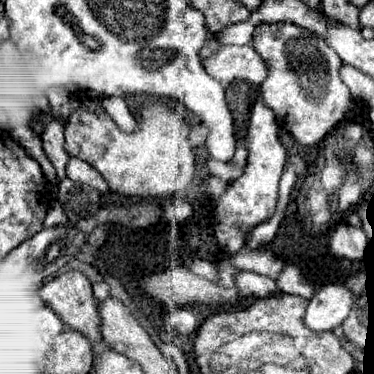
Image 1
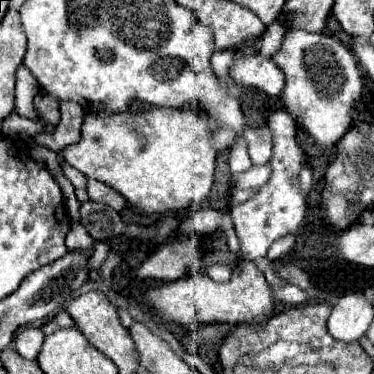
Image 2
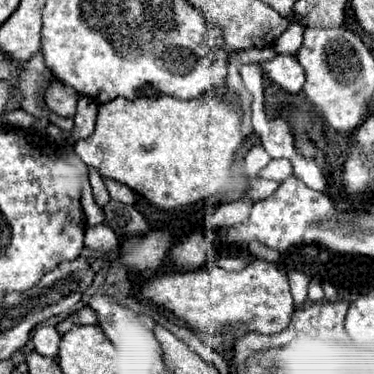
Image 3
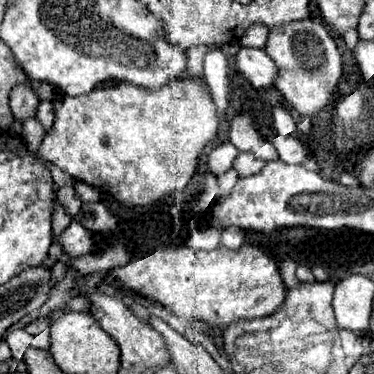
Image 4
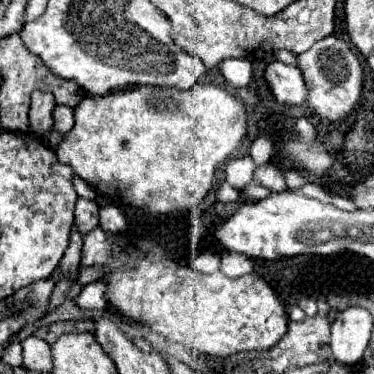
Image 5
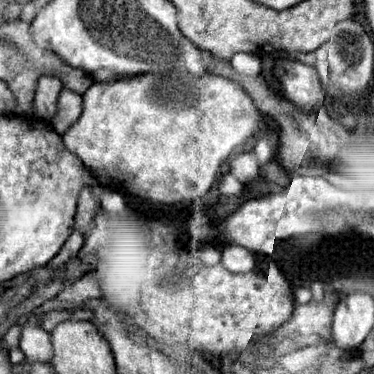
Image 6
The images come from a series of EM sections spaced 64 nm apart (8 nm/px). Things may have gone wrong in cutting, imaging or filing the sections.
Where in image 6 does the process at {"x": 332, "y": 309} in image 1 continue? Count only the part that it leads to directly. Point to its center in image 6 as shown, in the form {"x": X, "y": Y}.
{"x": 356, "y": 315}

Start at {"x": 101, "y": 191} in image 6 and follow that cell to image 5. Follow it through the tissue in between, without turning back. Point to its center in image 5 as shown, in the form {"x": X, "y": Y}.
{"x": 111, "y": 220}

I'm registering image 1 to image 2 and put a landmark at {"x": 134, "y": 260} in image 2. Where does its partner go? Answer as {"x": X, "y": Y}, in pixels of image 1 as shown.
{"x": 114, "y": 245}

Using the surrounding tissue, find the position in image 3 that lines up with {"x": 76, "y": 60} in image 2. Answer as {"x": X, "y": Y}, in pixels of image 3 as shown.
{"x": 91, "y": 55}

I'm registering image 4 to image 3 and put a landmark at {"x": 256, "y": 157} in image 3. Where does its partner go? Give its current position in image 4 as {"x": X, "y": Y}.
{"x": 222, "y": 150}

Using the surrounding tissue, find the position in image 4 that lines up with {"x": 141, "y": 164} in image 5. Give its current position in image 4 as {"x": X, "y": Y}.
{"x": 122, "y": 156}

